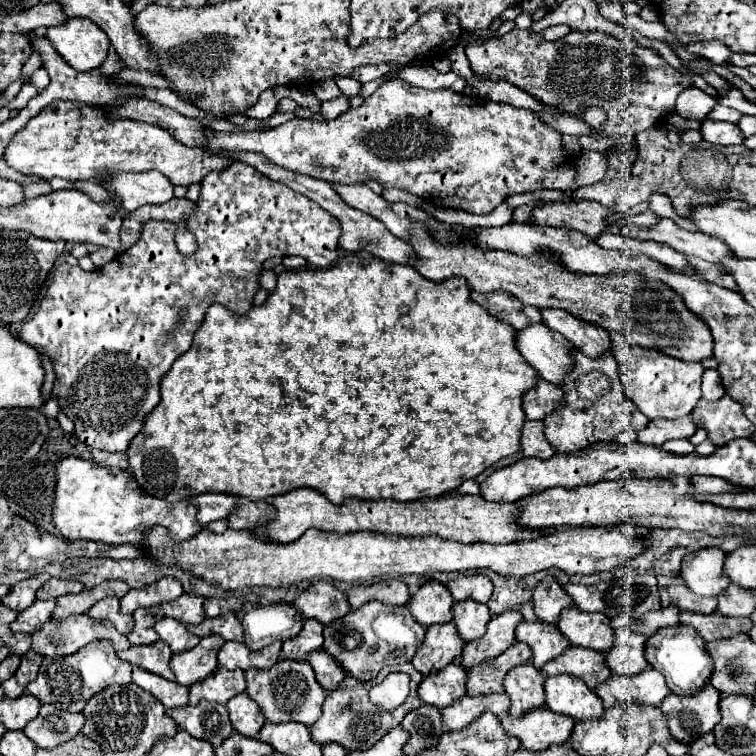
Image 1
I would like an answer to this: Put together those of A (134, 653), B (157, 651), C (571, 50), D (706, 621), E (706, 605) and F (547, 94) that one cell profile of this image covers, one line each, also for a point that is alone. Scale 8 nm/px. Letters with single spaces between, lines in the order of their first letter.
A B
C F
D
E

